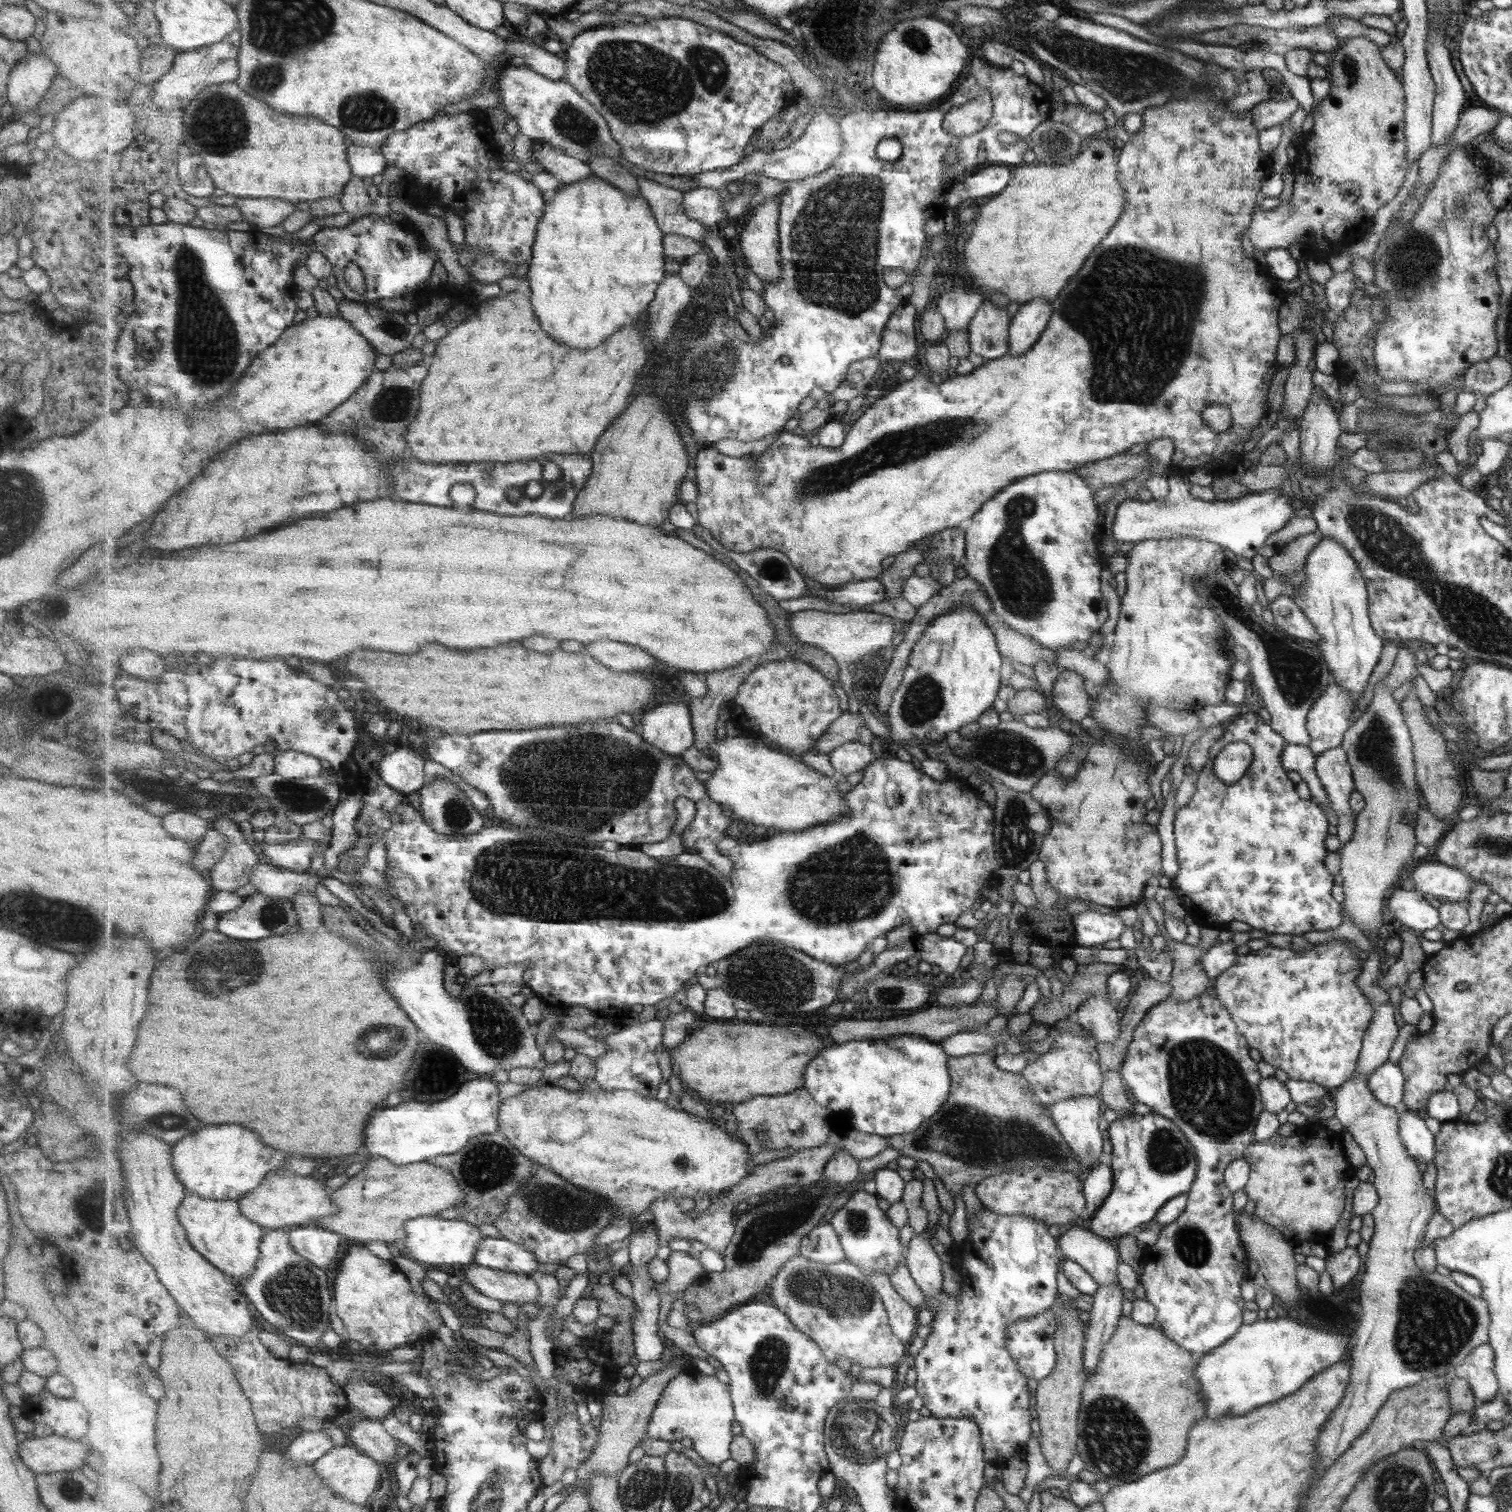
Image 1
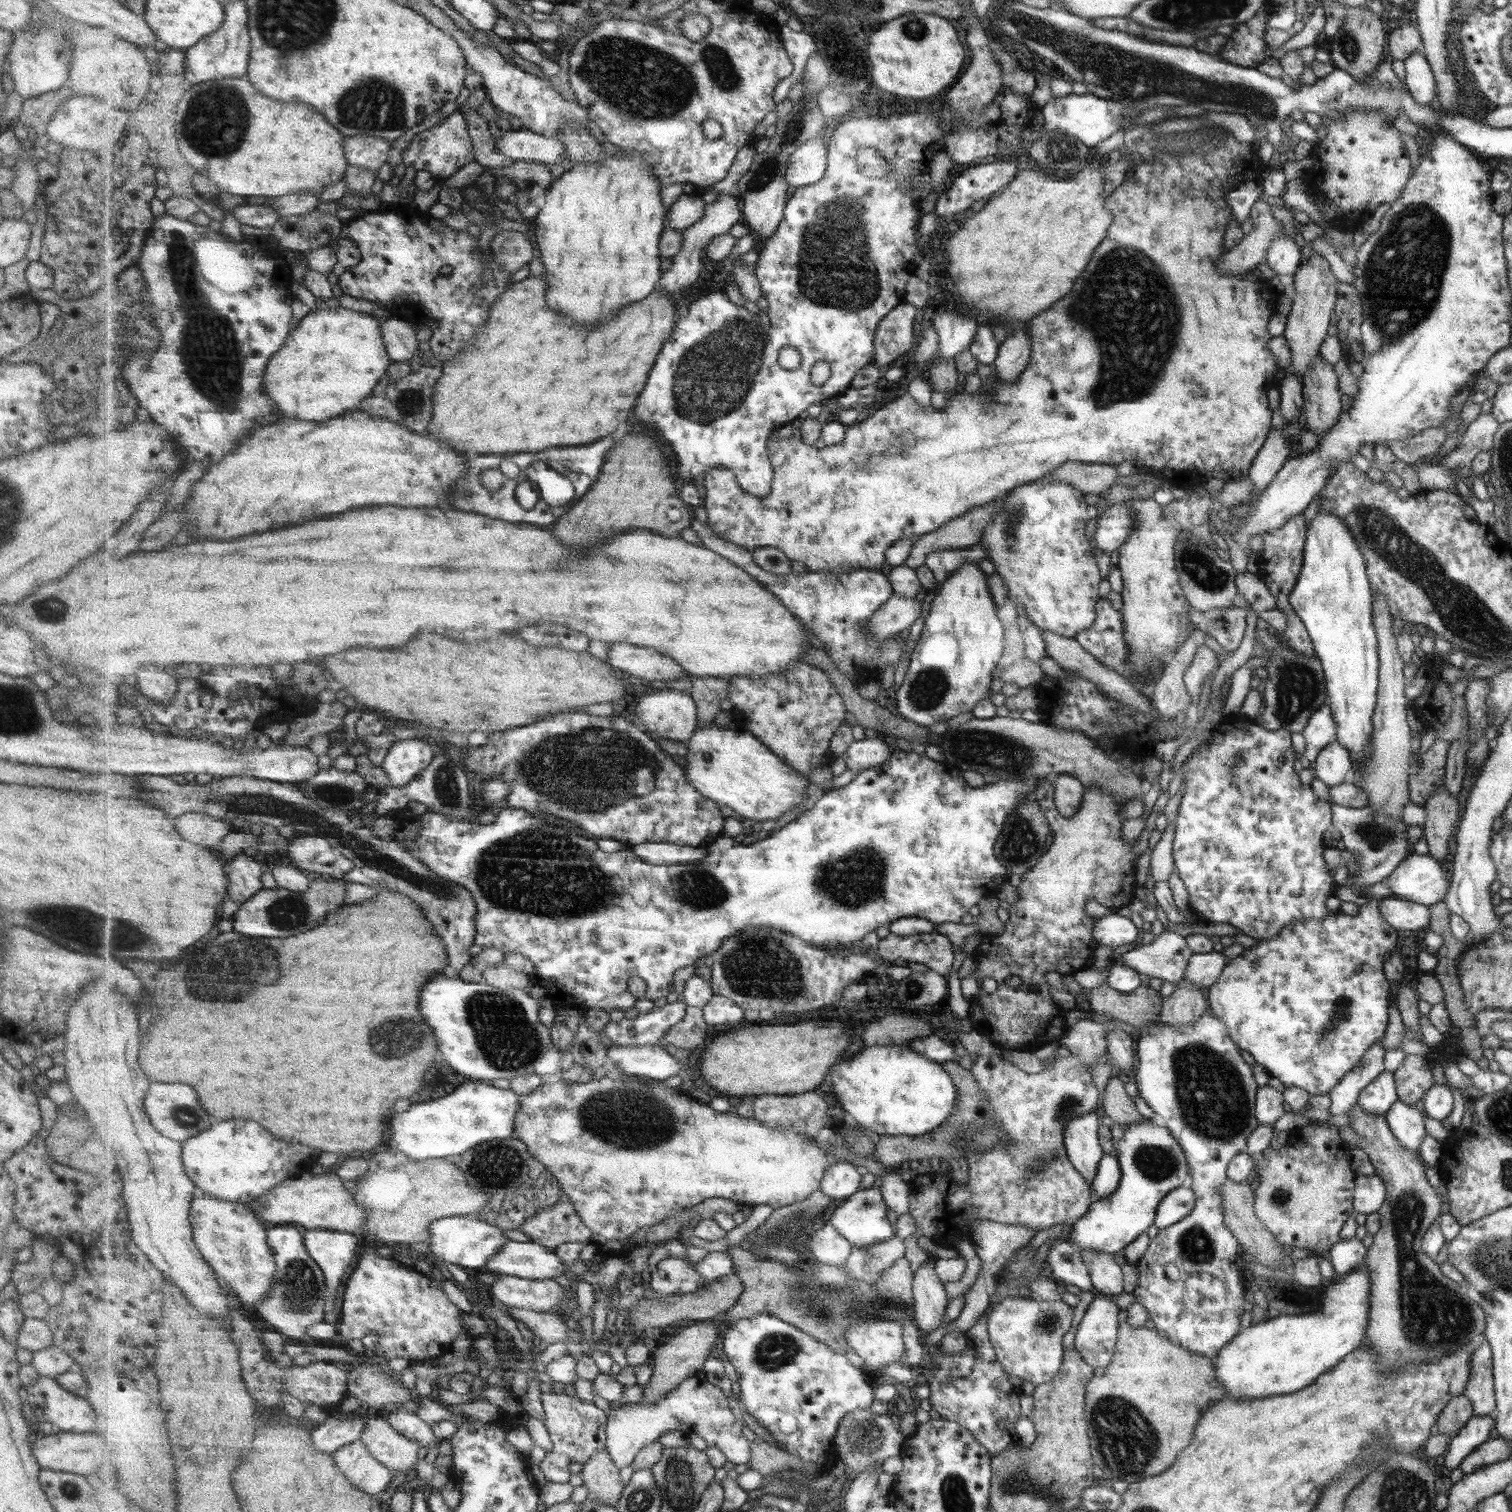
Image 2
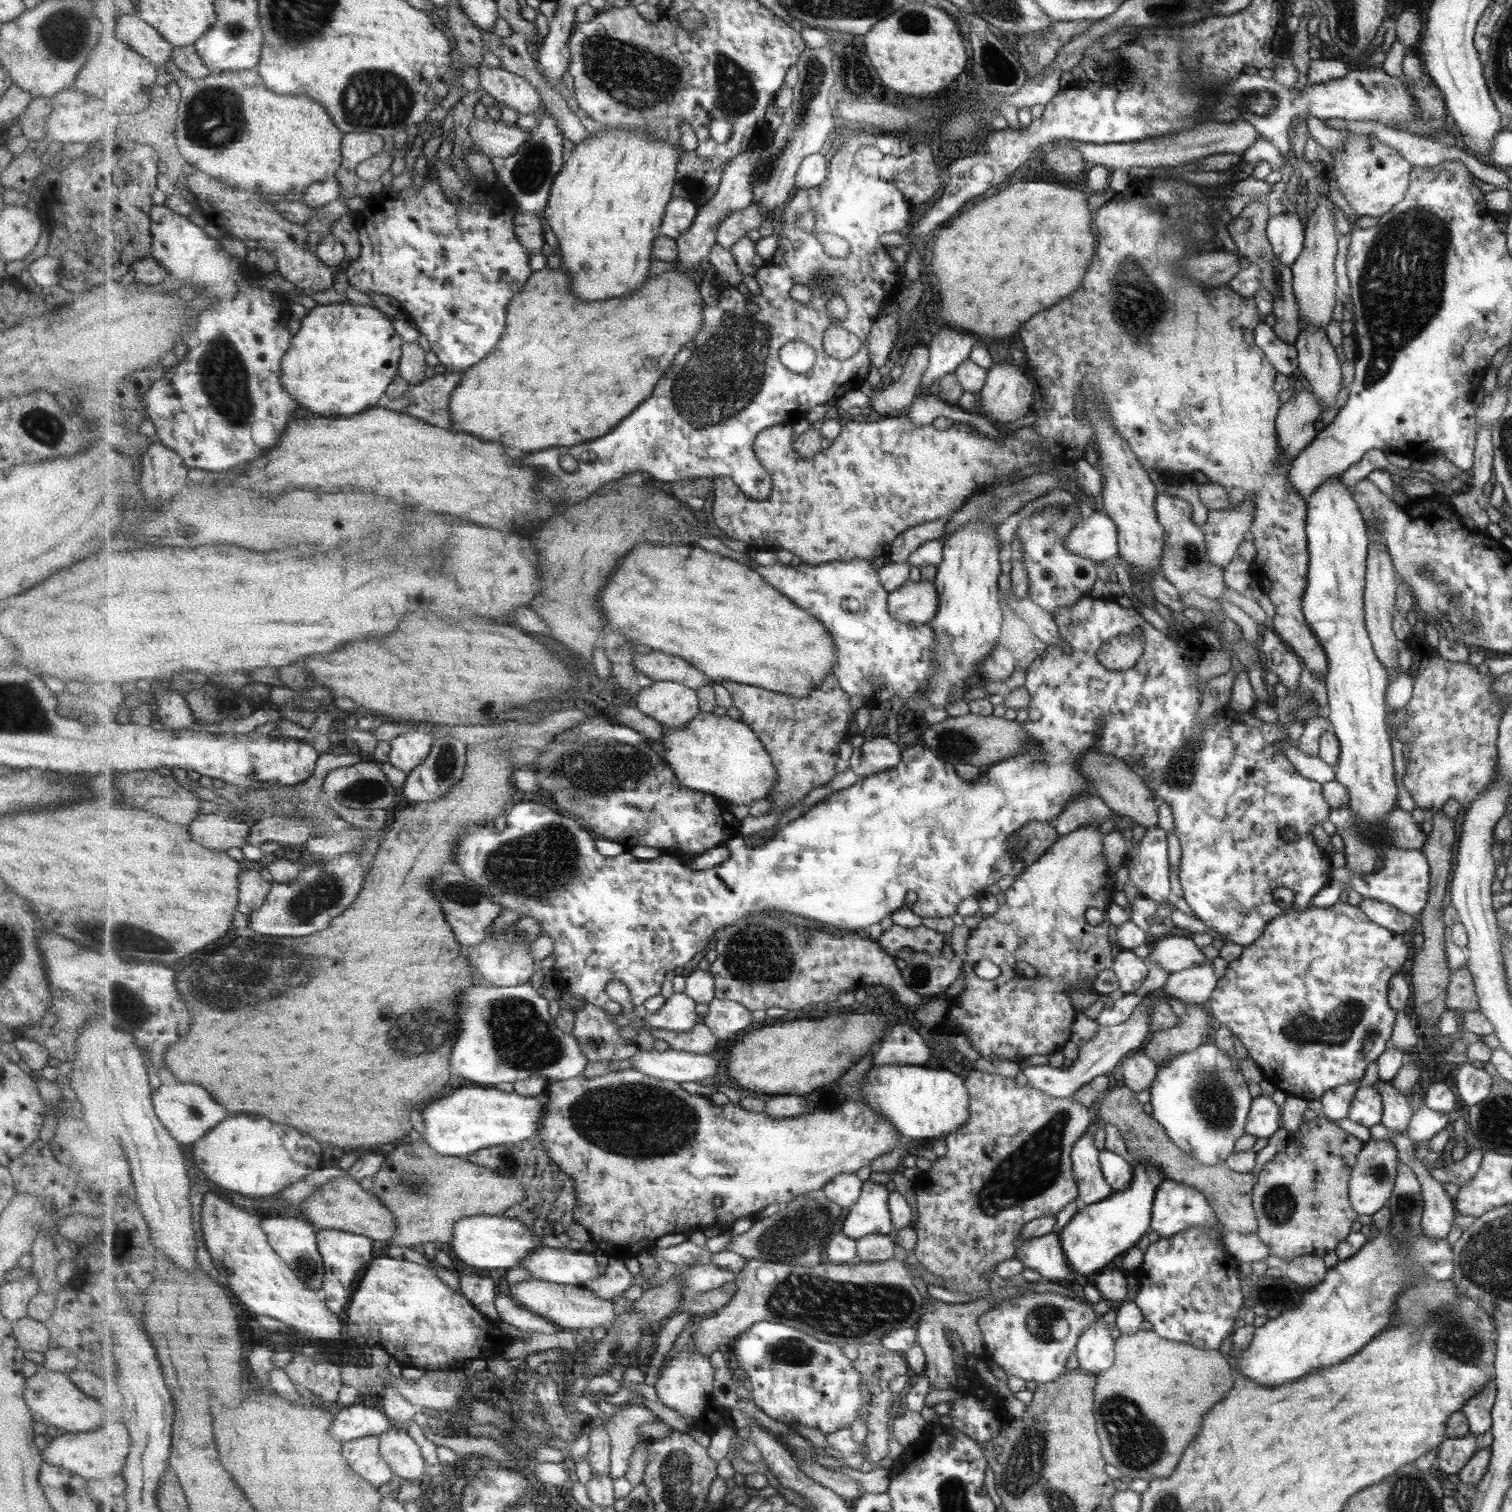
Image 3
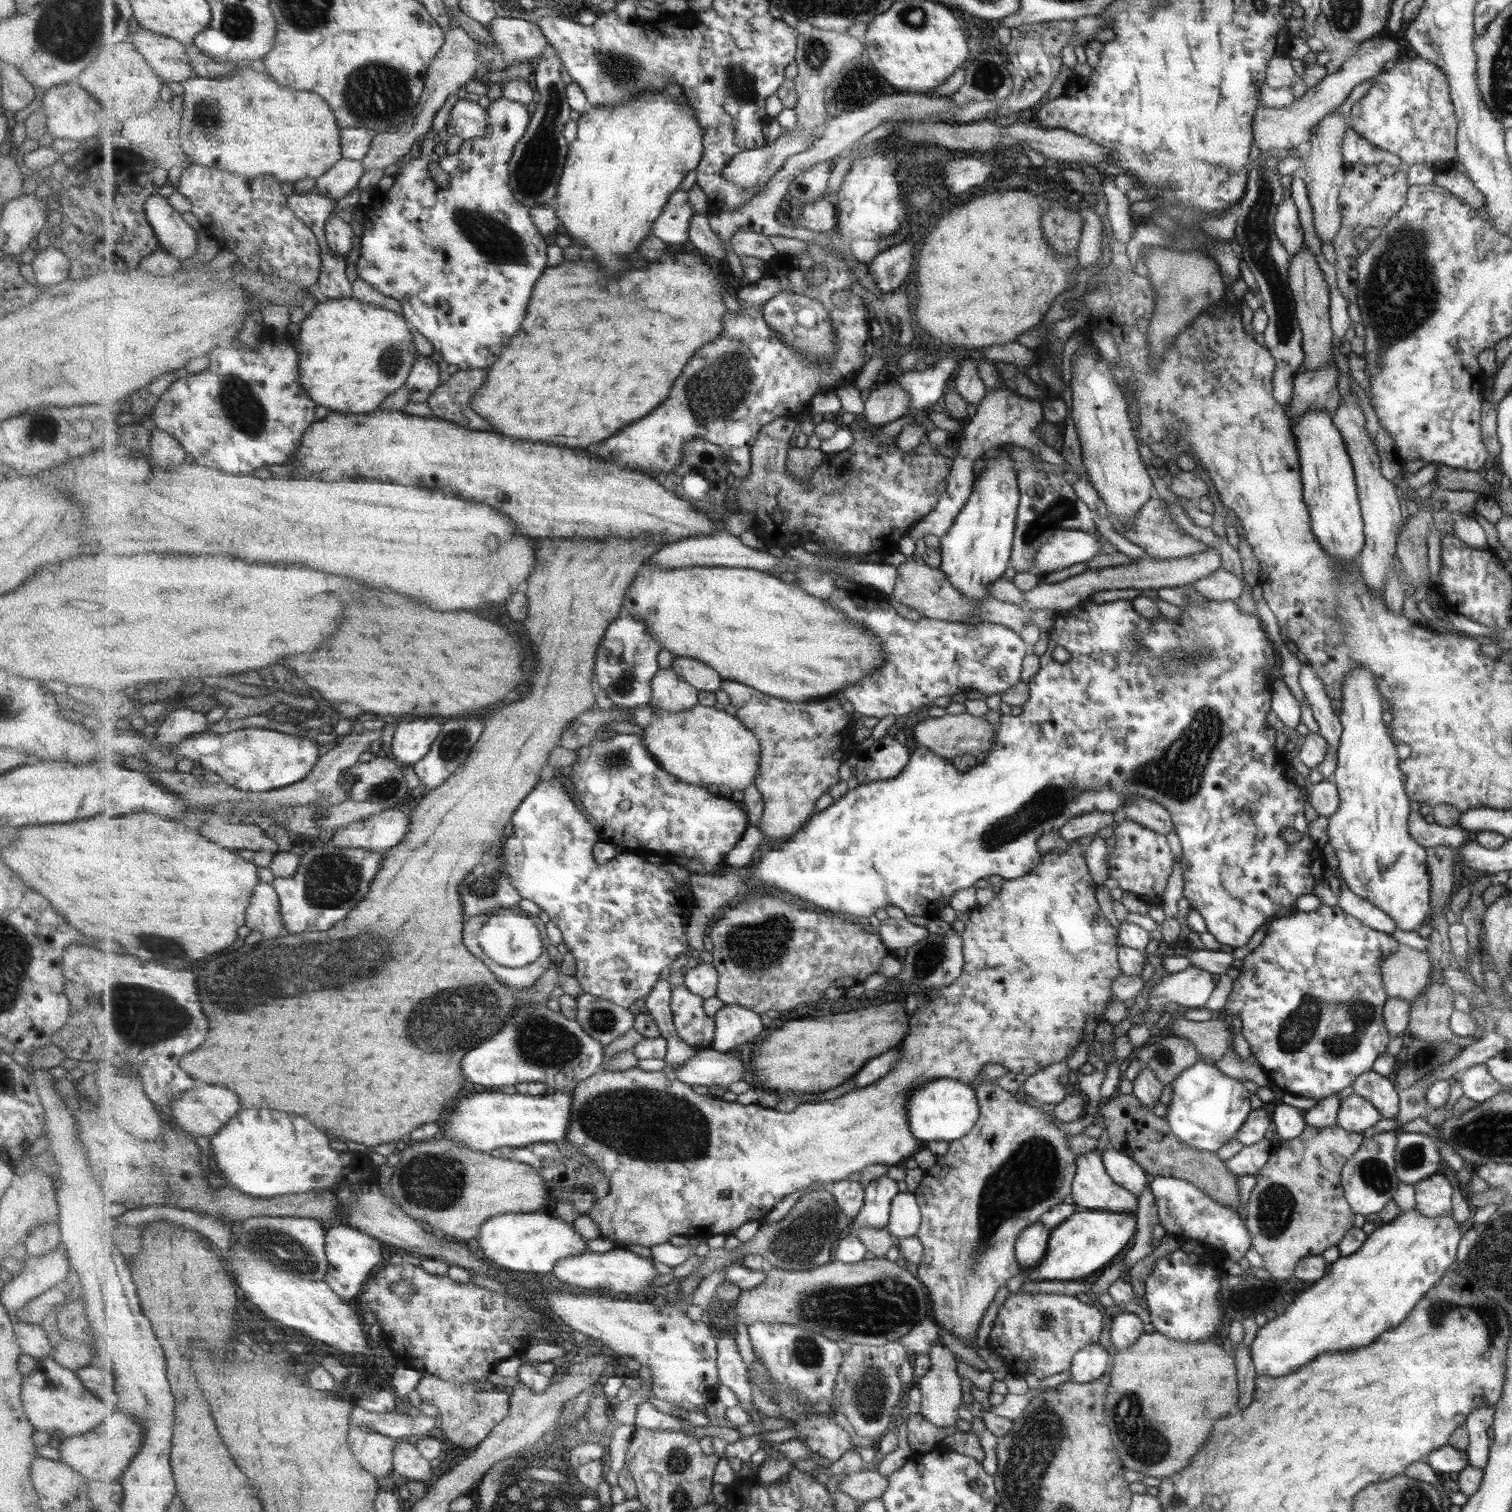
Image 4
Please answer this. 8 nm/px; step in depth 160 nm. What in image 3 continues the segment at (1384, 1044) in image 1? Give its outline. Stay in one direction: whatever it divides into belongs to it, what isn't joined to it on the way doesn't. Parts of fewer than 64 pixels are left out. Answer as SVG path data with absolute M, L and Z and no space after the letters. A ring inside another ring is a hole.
M1347 1082L1343 1086L1335 1086L1335 1089L1324 1093L1319 1100L1321 1102L1320 1116L1325 1116L1331 1122L1346 1118L1358 1088L1359 1084L1356 1082Z

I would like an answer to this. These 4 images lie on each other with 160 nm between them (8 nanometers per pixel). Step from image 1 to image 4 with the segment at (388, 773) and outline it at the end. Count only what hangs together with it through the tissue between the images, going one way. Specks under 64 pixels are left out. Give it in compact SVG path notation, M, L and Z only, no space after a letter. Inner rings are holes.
M417 720L397 724L391 743L391 757L403 765L417 764L425 758L444 725L435 720Z

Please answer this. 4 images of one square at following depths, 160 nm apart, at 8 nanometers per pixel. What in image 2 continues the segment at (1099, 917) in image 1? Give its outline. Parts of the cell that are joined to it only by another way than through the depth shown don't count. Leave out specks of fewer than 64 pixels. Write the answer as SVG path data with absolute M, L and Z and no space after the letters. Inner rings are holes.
M1113 912L1098 919L1095 918L1091 934L1098 946L1114 948L1137 941L1141 936L1141 930L1130 918Z

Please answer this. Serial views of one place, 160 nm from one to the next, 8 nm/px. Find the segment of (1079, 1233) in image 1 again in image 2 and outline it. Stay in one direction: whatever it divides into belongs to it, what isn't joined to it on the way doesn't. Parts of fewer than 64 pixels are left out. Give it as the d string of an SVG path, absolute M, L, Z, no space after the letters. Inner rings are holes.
M1083 1249L1081 1260L1088 1267L1088 1275L1093 1288L1108 1297L1117 1296L1123 1292L1121 1269L1115 1263L1113 1255L1103 1251L1088 1251Z

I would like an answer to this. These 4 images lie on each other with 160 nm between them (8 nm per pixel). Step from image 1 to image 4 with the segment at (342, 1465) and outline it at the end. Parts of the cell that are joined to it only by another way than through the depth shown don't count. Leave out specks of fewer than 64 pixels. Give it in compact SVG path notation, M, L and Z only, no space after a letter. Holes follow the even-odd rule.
M365 1428L350 1430L348 1442L351 1452L367 1472L375 1478L385 1478L394 1470L396 1440Z

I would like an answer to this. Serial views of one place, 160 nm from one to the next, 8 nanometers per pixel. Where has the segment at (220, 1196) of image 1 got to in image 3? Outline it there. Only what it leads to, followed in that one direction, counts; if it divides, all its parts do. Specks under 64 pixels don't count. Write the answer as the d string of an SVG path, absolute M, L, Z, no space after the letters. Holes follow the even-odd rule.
M237 1116L223 1120L215 1130L193 1143L192 1158L218 1189L263 1200L277 1196L293 1182L304 1180L307 1174L319 1170L323 1152L319 1142L295 1128L275 1124L267 1118Z

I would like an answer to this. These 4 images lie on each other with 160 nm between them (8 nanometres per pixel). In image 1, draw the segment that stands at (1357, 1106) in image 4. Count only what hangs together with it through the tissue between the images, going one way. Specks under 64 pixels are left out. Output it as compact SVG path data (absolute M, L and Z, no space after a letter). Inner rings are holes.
M1386 1061L1377 1065L1377 1070L1373 1070L1367 1078L1367 1086L1379 1104L1391 1108L1401 1107L1403 1076L1397 1064Z

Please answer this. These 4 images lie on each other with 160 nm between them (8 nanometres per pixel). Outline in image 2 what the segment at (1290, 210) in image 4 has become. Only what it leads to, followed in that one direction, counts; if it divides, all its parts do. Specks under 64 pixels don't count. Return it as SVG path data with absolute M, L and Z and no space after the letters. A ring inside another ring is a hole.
M1283 232L1276 236L1266 249L1266 264L1273 274L1287 274L1294 276L1302 264L1305 253L1299 251L1293 240L1287 238Z

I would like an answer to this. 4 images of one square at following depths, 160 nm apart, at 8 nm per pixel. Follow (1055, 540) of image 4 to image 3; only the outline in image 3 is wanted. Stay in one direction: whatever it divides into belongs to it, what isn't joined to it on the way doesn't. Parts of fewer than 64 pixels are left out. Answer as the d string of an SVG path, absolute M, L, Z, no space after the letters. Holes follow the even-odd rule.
M1094 511L1087 518L1079 518L1079 520L1075 521L1074 528L1071 529L1070 534L1063 539L1066 540L1064 547L1068 551L1080 557L1091 559L1091 562L1111 561L1118 554L1115 523L1103 511Z

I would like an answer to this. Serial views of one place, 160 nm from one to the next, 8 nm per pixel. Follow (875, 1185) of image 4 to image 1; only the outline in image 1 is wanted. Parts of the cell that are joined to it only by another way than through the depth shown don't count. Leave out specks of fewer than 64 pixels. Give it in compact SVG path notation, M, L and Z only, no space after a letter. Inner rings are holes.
M859 1191L851 1196L851 1200L828 1220L837 1231L843 1245L846 1258L855 1263L865 1275L872 1270L893 1274L902 1264L903 1242L899 1236L899 1227L891 1222L890 1215L881 1210L877 1194Z

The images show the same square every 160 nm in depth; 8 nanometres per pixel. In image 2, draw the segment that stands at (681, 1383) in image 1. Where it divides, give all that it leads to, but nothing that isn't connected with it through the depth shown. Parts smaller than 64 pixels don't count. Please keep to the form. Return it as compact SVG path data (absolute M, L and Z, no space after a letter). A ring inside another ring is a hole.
M694 1376L683 1381L682 1384L679 1385L679 1388L671 1391L663 1400L648 1402L643 1399L636 1403L627 1403L619 1409L614 1408L610 1410L607 1408L607 1412L608 1439L606 1451L619 1468L631 1466L635 1462L639 1452L641 1452L645 1446L659 1440L659 1435L665 1434L665 1432L673 1432L674 1430L680 1430L686 1435L694 1432L704 1439L708 1446L719 1448L723 1454L726 1454L727 1460L734 1465L749 1465L749 1461L751 1460L751 1442L747 1440L745 1436L741 1435L741 1428L745 1425L744 1421L737 1420L737 1416L731 1412L725 1391L722 1388L710 1385L708 1382L699 1381L699 1379Z

